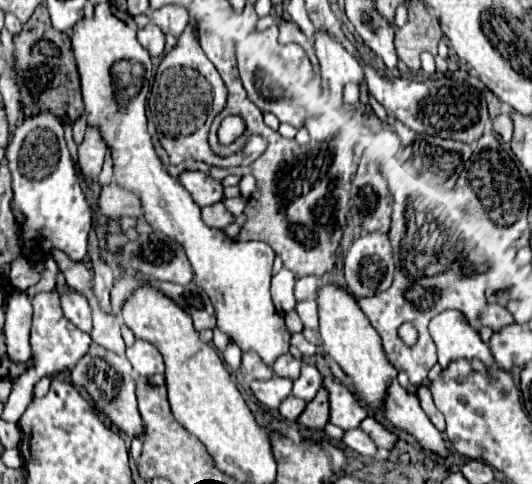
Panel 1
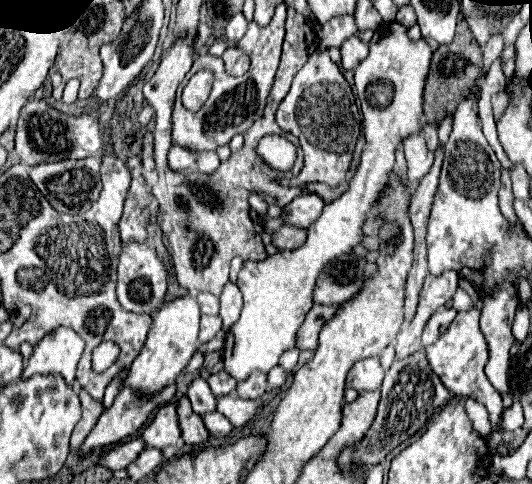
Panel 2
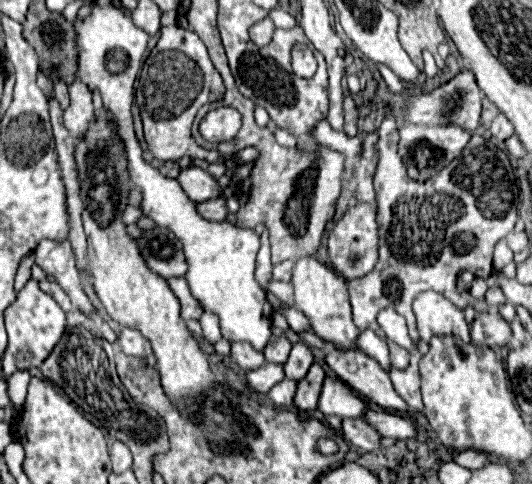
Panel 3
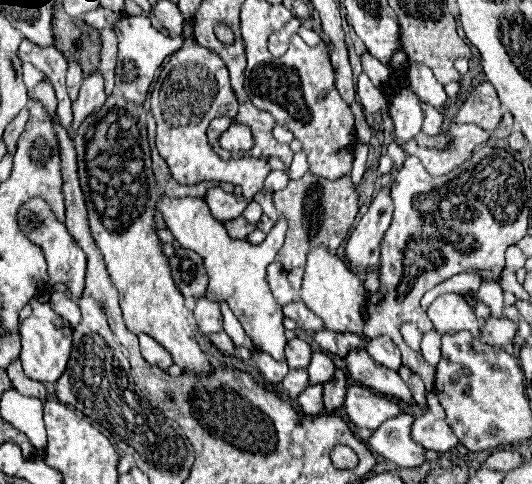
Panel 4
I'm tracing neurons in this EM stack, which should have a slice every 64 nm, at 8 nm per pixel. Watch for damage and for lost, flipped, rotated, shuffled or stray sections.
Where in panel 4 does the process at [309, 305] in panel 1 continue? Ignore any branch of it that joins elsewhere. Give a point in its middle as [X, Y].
[278, 283]

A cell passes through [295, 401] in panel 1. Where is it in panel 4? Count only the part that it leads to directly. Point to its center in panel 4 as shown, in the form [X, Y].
[311, 401]

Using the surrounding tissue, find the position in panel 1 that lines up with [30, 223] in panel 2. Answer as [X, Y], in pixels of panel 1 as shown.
[474, 196]

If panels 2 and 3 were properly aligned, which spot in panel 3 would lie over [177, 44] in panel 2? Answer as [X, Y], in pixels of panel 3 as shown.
[318, 13]

